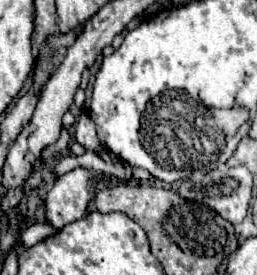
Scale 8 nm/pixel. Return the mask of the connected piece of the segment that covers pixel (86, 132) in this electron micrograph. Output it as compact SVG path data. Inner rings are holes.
M83 112L79 116L75 136L77 136L77 142L83 144L87 150L101 150L101 142L99 142L97 132L95 132L95 122L89 118L87 112Z

